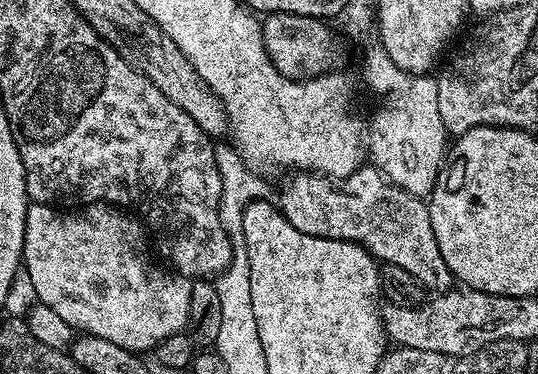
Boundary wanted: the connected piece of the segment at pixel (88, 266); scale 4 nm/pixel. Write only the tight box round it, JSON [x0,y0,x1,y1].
[22,203,192,353]

